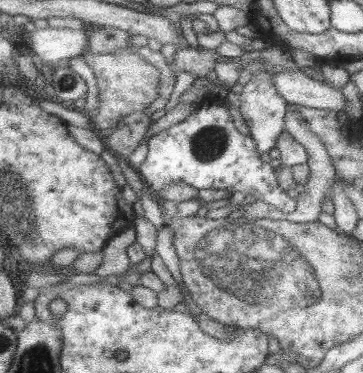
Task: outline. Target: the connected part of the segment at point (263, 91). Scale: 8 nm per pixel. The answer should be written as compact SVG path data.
M258 72L252 76L247 85L241 89L241 114L249 125L251 135L259 143L261 154L277 148L278 138L286 130L290 102L284 98L281 90L273 83L276 73Z

